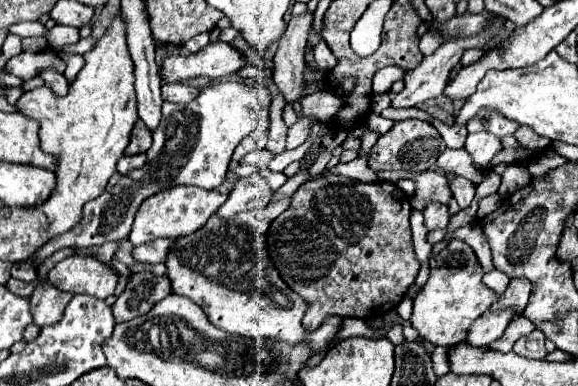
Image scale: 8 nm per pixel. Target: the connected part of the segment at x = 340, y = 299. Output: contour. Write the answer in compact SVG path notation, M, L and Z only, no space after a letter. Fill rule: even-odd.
M329 173L305 181L295 191L291 205L271 223L267 247L281 279L309 303L303 317L305 329L317 329L327 315L361 319L381 317L401 303L405 291L413 285L419 273L419 261L413 253L409 215L409 197L389 181L361 183Z

